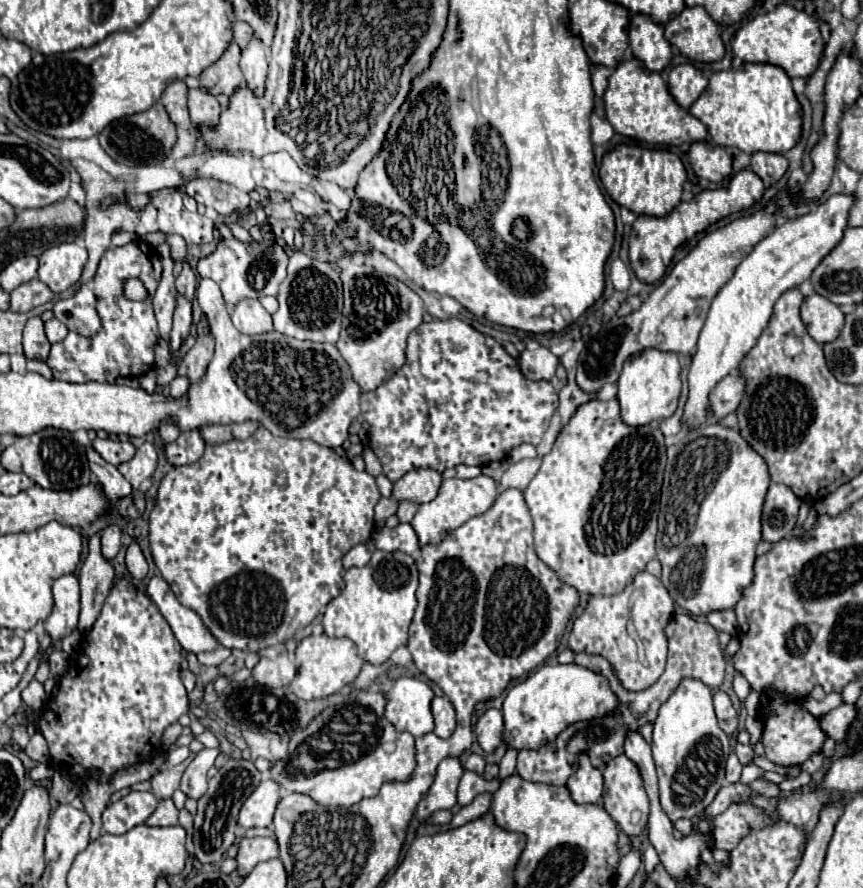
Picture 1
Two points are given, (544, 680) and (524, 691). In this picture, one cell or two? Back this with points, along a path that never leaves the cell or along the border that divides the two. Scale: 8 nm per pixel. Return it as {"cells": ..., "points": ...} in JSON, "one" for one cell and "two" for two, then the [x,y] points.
{"cells":"one","points":[[534,683]]}

